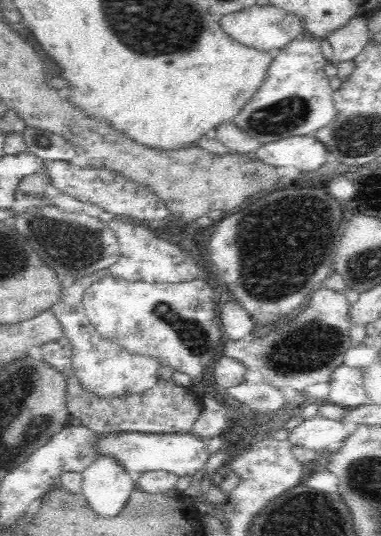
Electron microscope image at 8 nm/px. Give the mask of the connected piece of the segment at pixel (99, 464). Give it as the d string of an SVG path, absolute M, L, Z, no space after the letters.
M97 457L80 475L80 495L97 515L107 519L117 517L137 490L137 480L110 457Z

